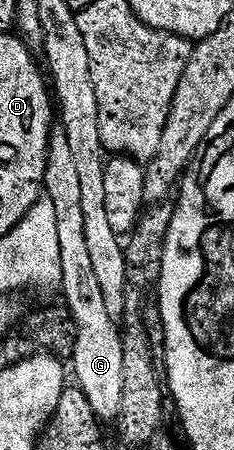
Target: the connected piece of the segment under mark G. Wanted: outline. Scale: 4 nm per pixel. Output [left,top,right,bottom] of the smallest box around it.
[43,128,125,420]

